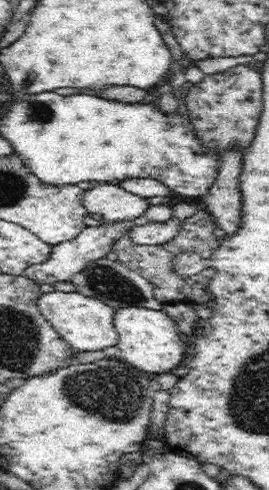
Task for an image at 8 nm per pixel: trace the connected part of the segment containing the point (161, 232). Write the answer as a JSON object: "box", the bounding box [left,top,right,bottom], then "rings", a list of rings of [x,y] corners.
{"box":[129,217,181,245],"rings":[[[173,217],[160,222],[148,222],[144,225],[136,225],[129,231],[131,241],[139,245],[161,245],[171,241],[179,233],[181,221],[179,217]]]}

